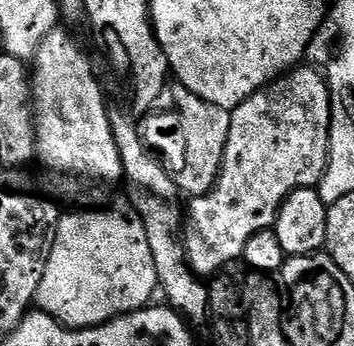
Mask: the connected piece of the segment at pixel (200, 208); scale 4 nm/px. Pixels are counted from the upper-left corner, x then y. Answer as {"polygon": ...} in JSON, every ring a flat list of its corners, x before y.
{"polygon":[[293,67,289,69,287,73,277,77,275,81,268,82,264,88,247,97,238,108,231,110,229,139,226,141,224,162,221,163,220,176,216,185,203,195,193,196,188,201,189,205,188,202,186,205,186,220,182,225,184,253,188,256,188,266,197,277,201,279,215,278,227,265,232,265,235,261,239,262,244,256,246,243,250,243,252,236,258,231,275,226,276,217,284,205,284,200,294,191,319,186,325,171,328,170,328,148,332,145,332,93,328,89,328,82,321,70,315,67,304,68]]}

